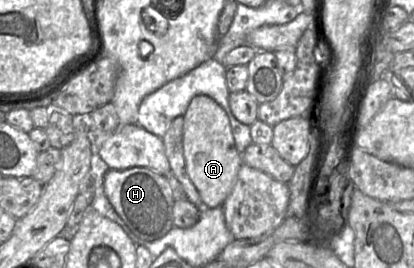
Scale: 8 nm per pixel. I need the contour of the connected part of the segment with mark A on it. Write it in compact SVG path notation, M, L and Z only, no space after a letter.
M197 95L191 100L183 118L186 172L200 194L203 207L220 207L231 194L240 167L243 165L241 154L235 145L229 119L222 107L205 95Z

